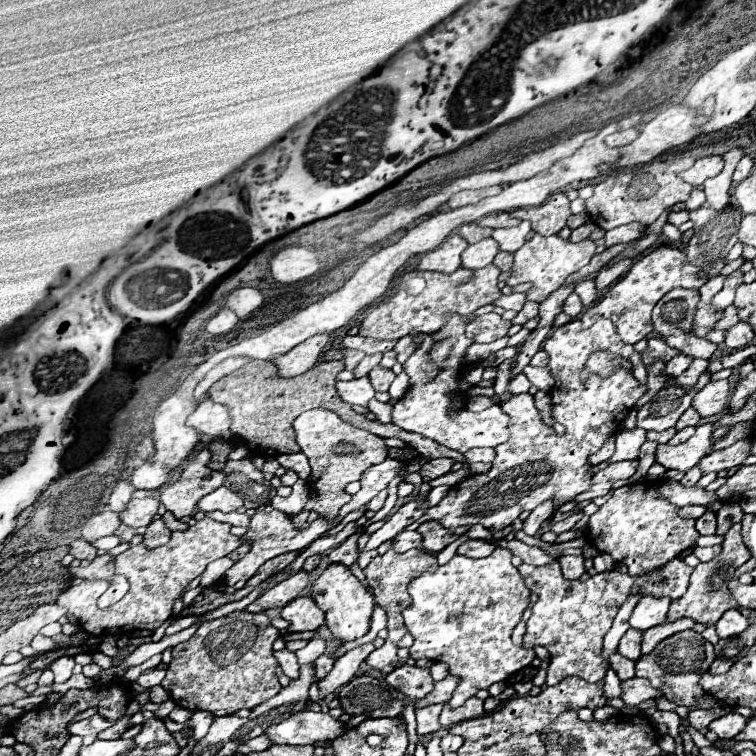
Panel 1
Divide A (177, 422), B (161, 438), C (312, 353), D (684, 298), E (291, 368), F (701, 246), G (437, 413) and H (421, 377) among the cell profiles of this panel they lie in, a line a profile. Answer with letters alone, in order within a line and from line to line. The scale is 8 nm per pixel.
A B
C E
D
F
G H

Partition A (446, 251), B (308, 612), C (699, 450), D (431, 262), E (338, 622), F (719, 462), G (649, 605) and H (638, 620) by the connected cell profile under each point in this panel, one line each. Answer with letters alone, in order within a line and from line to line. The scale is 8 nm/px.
A D
B
C
E
F
G H

